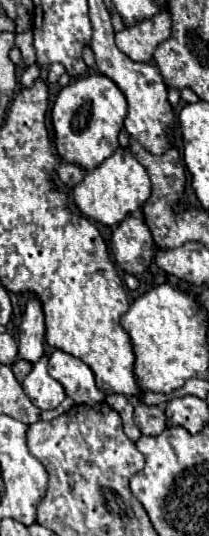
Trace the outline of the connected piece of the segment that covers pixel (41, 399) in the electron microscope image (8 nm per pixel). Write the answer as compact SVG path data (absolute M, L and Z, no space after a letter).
M41 357L31 373L23 381L23 389L31 403L39 409L55 409L65 399L65 389L59 381L55 381L47 371L47 357Z

